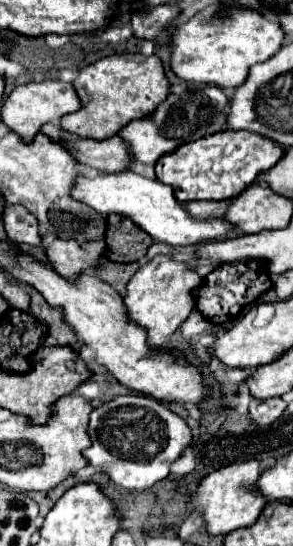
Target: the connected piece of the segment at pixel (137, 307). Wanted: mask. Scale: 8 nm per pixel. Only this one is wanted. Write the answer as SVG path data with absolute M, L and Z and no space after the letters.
M156 255L146 265L142 265L128 283L128 293L124 297L128 315L132 321L148 331L150 347L158 349L162 343L180 327L180 323L196 309L194 289L202 285L202 277L184 261L176 261L170 255Z

